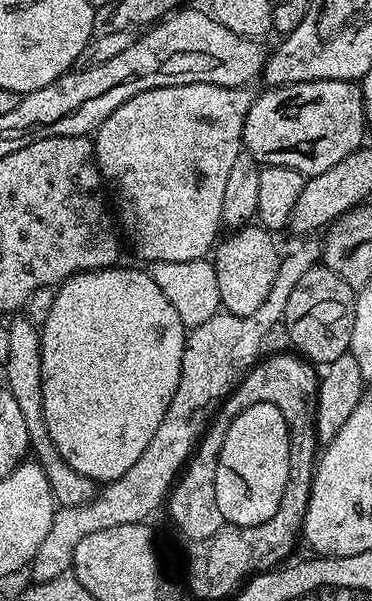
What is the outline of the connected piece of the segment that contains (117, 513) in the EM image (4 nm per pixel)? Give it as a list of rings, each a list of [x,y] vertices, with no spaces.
[[[314,240],[303,241],[306,243],[296,247],[291,254],[281,255],[276,280],[272,280],[272,292],[268,292],[264,304],[260,304],[252,316],[219,312],[187,333],[180,384],[176,384],[176,396],[172,396],[172,404],[168,404],[168,412],[164,412],[164,420],[160,420],[156,436],[152,436],[148,448],[140,452],[140,460],[136,460],[136,464],[132,464],[120,480],[107,482],[101,487],[100,496],[79,506],[63,506],[55,513],[52,528],[48,528],[48,536],[44,536],[40,548],[36,548],[36,556],[28,567],[33,581],[54,580],[56,576],[67,573],[74,564],[76,544],[80,544],[84,536],[92,536],[92,532],[104,532],[104,528],[116,528],[120,524],[146,522],[161,506],[163,509],[176,479],[190,461],[194,447],[208,425],[205,417],[198,418],[202,410],[209,406],[217,407],[245,378],[250,367],[259,361],[266,337],[273,332],[274,325],[277,322],[279,325],[286,317],[288,296],[292,296],[304,272],[321,263],[322,243],[310,241]]]

